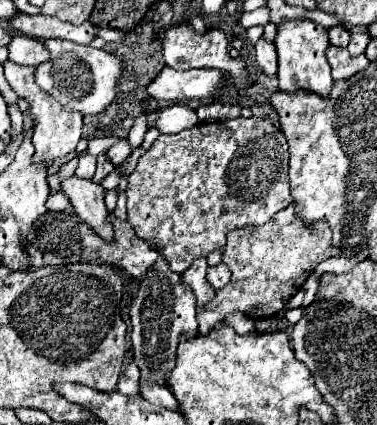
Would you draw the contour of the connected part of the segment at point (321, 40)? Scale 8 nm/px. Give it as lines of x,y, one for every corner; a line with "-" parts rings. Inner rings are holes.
297,18
297,20
281,20
277,24
277,36
275,46
279,54
279,90
283,92
297,92
297,90
309,90
321,96
327,96
331,92
331,68
325,58
329,38
327,30
313,20

